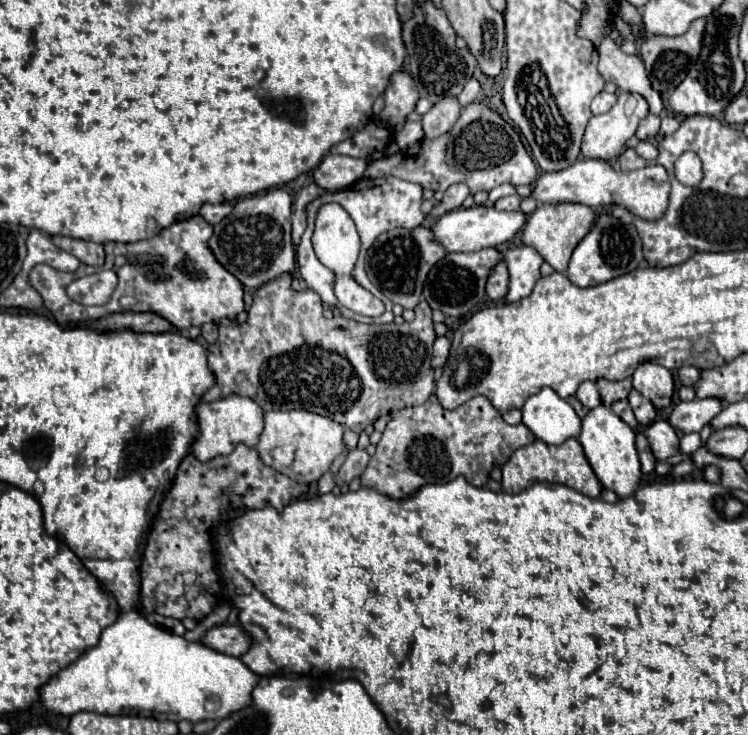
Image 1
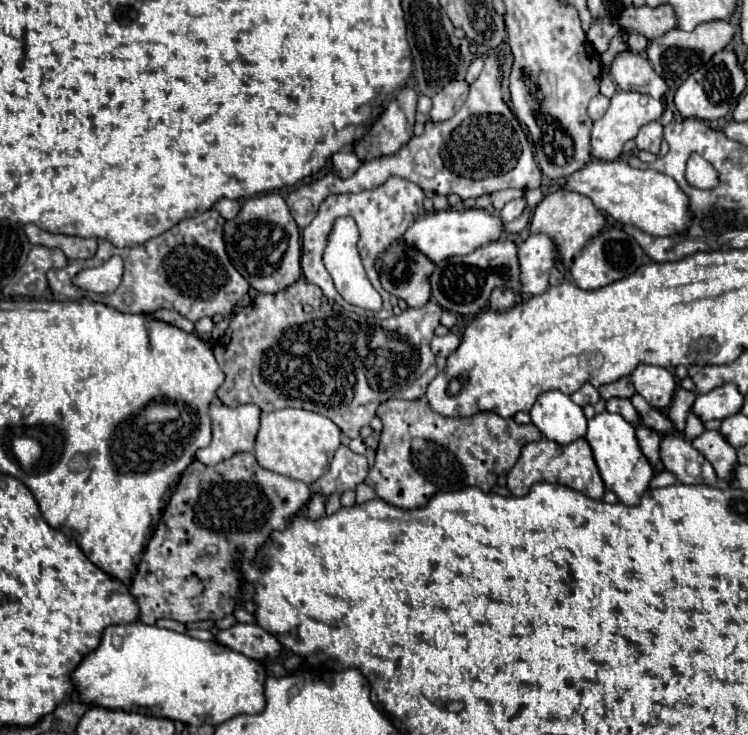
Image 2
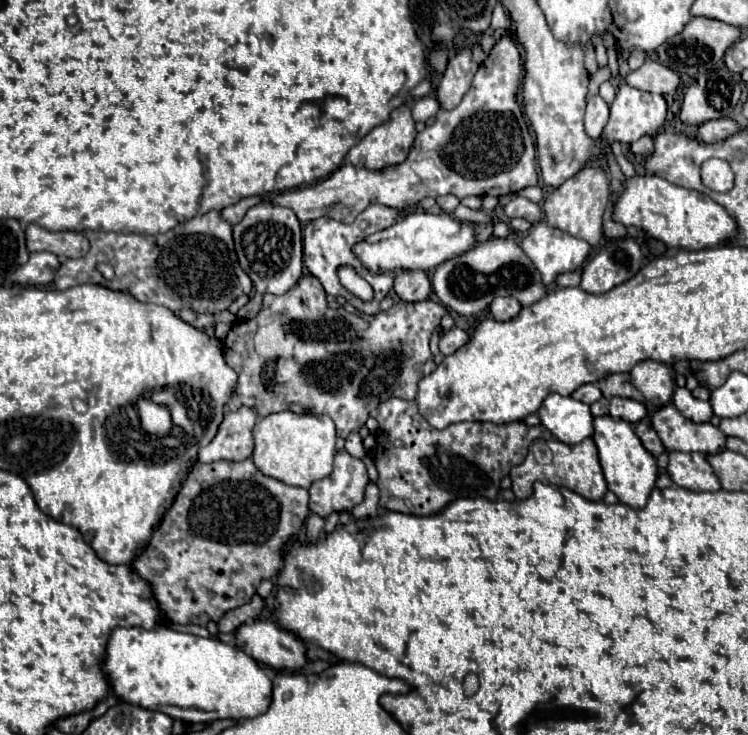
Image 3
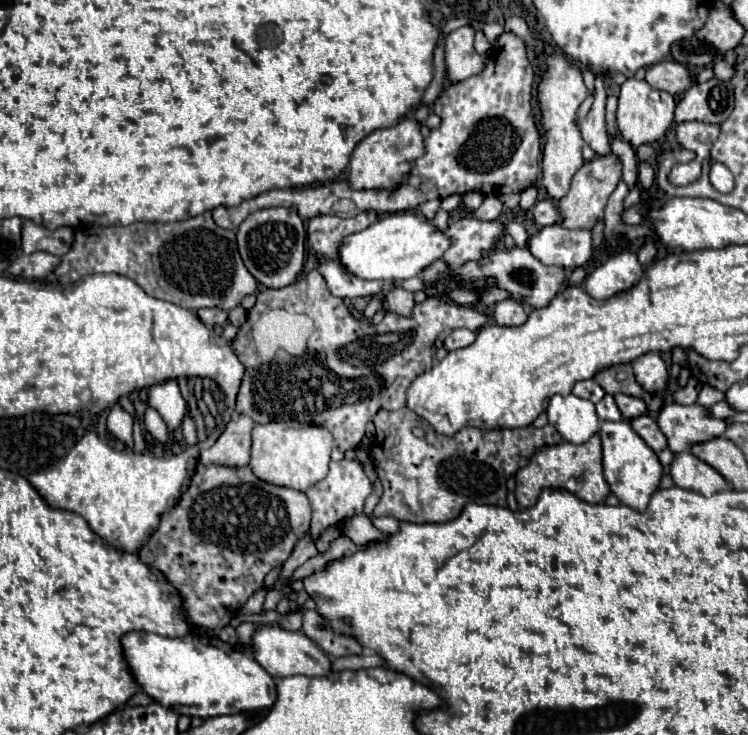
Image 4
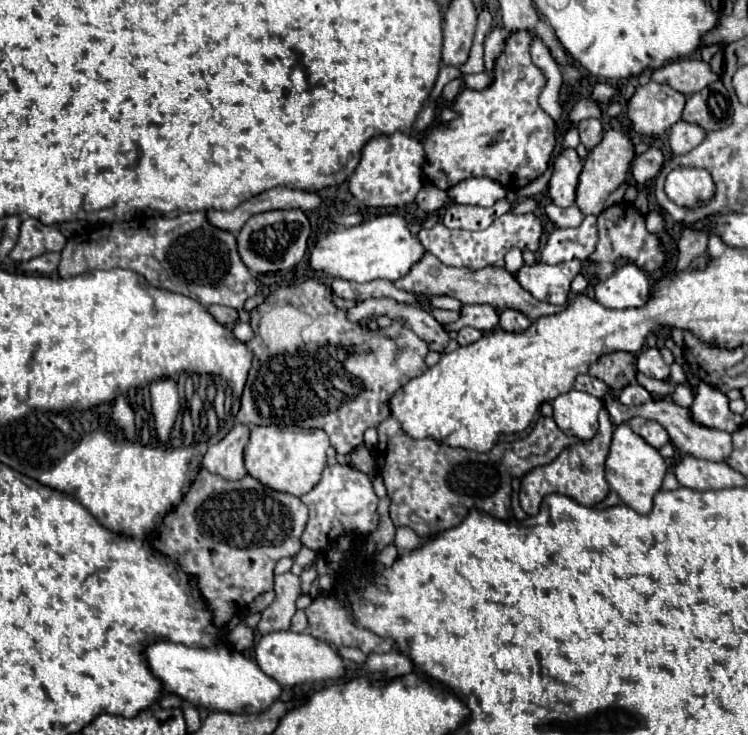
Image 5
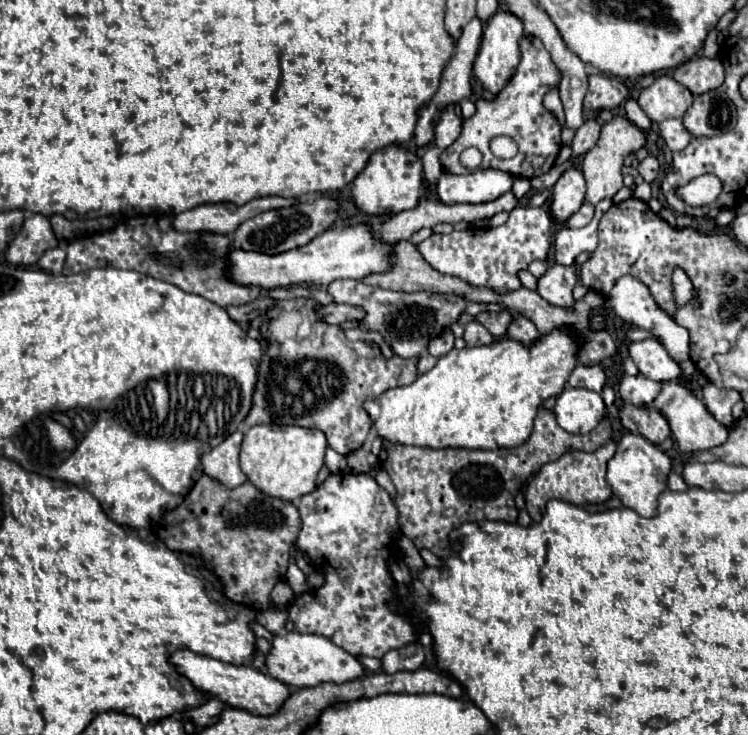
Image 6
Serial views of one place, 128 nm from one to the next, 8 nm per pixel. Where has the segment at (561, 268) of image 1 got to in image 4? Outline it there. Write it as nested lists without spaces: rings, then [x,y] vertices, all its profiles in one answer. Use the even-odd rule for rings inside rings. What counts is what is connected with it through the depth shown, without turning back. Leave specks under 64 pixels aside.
[[[610,154],[610,156],[596,156],[590,162],[584,162],[584,166],[576,172],[576,176],[572,178],[570,190],[566,196],[562,196],[558,200],[558,210],[562,214],[562,226],[570,228],[570,230],[592,230],[594,224],[598,220],[602,220],[604,216],[604,208],[606,208],[606,200],[608,196],[614,192],[616,184],[622,178],[622,164],[618,160],[618,156]]]

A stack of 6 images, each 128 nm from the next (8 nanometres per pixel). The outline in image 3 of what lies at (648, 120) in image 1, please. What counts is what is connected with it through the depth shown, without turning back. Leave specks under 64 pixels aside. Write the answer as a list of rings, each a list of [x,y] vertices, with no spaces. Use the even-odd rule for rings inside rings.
[[[642,136],[640,140],[636,140],[630,150],[636,154],[636,156],[650,156],[654,152],[654,138],[652,136]]]

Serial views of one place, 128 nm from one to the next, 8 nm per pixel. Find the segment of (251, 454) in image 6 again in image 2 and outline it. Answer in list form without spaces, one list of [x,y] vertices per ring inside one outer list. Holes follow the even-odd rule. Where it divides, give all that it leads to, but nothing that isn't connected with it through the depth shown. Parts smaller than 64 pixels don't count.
[[[284,408],[268,414],[264,412],[260,432],[256,436],[254,454],[258,464],[266,470],[300,480],[304,484],[312,484],[320,476],[324,476],[324,472],[328,472],[332,456],[340,446],[340,436],[340,428],[332,420],[316,412],[296,408]]]

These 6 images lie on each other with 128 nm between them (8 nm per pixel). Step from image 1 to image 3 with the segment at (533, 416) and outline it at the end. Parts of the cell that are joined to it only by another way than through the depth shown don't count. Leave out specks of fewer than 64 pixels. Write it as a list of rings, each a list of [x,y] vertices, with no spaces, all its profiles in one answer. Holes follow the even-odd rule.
[[[556,392],[548,394],[538,408],[538,418],[560,442],[580,444],[584,438],[594,434],[592,414],[584,402],[574,398],[564,398]]]

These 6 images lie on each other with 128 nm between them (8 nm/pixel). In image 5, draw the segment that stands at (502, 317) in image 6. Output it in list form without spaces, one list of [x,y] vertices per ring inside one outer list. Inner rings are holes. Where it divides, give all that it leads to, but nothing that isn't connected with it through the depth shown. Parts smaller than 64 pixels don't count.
[[[488,304],[462,306],[460,308],[460,318],[456,322],[442,324],[442,328],[446,332],[454,332],[454,330],[460,330],[464,326],[476,328],[480,332],[492,332],[498,326],[498,312],[492,306],[488,306]]]

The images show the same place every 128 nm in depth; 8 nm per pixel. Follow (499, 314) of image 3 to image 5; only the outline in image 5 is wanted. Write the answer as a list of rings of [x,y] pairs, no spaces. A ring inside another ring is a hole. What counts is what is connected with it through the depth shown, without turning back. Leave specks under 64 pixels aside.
[[[506,308],[500,312],[500,328],[502,330],[508,330],[508,332],[524,332],[528,326],[532,324],[532,320],[528,316],[524,316],[522,312],[518,310],[512,310],[512,308]]]

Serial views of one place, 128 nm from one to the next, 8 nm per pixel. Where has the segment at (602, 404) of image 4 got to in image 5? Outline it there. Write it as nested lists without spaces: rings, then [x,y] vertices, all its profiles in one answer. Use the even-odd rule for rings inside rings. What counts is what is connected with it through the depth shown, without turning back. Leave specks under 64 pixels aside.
[[[604,398],[604,408],[612,420],[612,424],[622,424],[628,422],[632,416],[642,416],[642,418],[650,418],[656,420],[658,424],[662,424],[670,436],[670,442],[682,452],[682,454],[692,454],[696,458],[702,460],[710,460],[710,462],[726,462],[728,456],[732,454],[732,438],[728,432],[720,432],[714,428],[704,428],[698,426],[690,416],[688,416],[688,408],[680,408],[672,402],[672,398],[654,398],[650,402],[646,402],[644,406],[624,406],[614,398]]]

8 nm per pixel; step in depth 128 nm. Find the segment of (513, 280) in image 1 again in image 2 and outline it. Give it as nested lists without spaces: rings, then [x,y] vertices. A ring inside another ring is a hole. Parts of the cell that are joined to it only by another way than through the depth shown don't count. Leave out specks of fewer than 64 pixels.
[[[530,234],[518,246],[520,294],[540,294],[548,288],[548,272],[558,258],[554,240],[544,234]]]

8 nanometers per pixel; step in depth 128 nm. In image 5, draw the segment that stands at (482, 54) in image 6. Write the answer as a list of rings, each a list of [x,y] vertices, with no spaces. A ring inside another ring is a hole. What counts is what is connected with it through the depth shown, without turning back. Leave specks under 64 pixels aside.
[[[492,28],[492,32],[488,34],[486,38],[486,44],[484,44],[484,66],[486,66],[486,72],[492,76],[492,70],[494,70],[494,62],[496,62],[496,56],[500,56],[500,52],[504,50],[504,40],[508,38],[508,30],[504,28]]]

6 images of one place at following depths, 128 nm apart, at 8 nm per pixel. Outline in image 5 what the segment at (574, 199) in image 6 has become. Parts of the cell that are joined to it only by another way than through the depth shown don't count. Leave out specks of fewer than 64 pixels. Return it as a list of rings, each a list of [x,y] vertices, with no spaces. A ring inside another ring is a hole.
[[[564,148],[556,154],[552,164],[552,178],[548,182],[548,194],[556,206],[566,208],[574,204],[580,172],[582,160],[574,148]]]

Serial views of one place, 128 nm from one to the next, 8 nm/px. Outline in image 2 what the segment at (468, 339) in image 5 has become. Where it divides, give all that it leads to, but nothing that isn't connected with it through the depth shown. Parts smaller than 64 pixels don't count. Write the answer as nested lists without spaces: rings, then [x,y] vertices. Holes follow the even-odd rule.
[[[446,334],[446,336],[434,336],[432,340],[432,352],[438,354],[438,356],[450,356],[460,344],[460,338],[456,334]]]

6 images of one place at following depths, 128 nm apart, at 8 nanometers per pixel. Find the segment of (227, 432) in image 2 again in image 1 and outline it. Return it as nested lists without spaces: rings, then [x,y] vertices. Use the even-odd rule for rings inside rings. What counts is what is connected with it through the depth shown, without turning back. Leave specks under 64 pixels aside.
[[[226,396],[226,398],[216,400],[216,402],[198,404],[194,414],[196,414],[200,434],[192,442],[192,454],[200,462],[208,462],[218,454],[226,456],[240,442],[246,446],[256,446],[260,432],[264,428],[264,420],[262,420],[264,410],[252,398],[246,398],[246,396]]]

